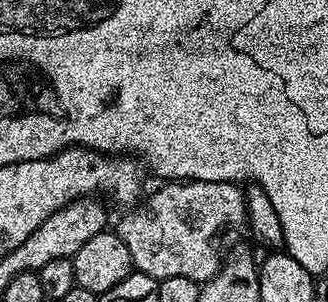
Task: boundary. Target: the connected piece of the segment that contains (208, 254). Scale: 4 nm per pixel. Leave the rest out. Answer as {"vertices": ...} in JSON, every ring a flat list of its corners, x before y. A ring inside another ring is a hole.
{"vertices":[[169,180,147,198,126,209,122,213,125,215,122,216,121,223,115,226,116,234,123,240,123,244,127,244,127,252,131,252,134,271,158,280,167,276,187,276,187,280,202,284,214,278,223,261,222,255,217,255,217,241,220,240,221,233,232,222,245,222,245,196,242,187,235,182]]}

